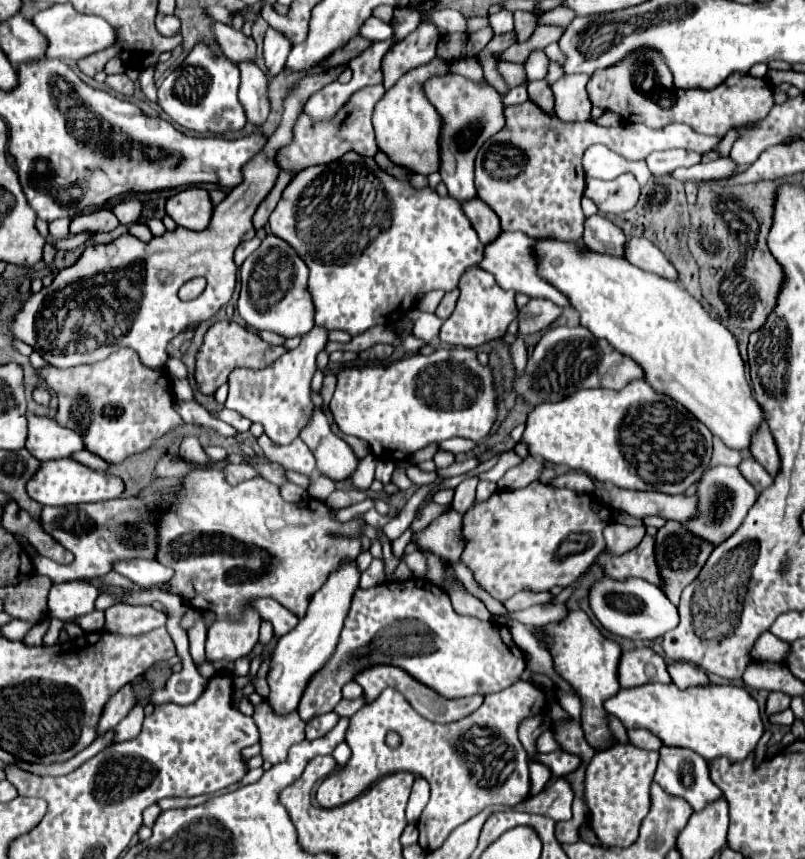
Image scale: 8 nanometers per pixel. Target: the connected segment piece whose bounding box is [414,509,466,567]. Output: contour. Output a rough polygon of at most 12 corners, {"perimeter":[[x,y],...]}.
{"perimeter":[[450,509],[414,533],[418,549],[462,555],[462,513]]}

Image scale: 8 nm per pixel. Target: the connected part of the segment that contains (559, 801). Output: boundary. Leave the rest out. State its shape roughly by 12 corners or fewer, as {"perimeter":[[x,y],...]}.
{"perimeter":[[560,777],[542,793],[514,809],[546,815],[572,817],[570,781]]}

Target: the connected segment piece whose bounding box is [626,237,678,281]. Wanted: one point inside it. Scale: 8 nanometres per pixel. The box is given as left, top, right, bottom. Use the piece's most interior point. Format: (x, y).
(640, 251)

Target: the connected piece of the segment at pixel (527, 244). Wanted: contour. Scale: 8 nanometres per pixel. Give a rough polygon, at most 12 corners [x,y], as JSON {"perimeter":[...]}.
{"perimeter":[[502,231],[480,267],[502,289],[548,299],[568,297],[538,275],[538,239]]}

